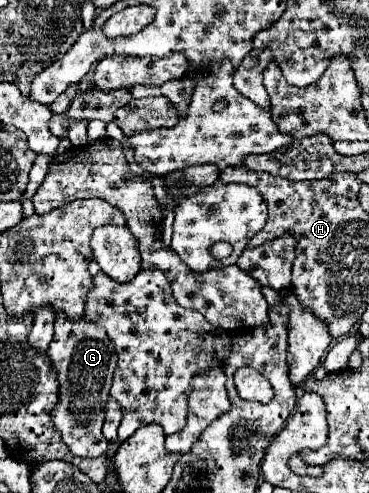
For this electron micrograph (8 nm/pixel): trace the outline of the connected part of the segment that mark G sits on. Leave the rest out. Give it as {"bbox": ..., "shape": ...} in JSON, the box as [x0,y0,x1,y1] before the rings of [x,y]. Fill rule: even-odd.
{"bbox":[48,314,118,458],"shape":[[[58,314],[54,324],[54,340],[50,342],[48,356],[60,380],[60,402],[58,408],[52,412],[54,426],[62,434],[62,440],[72,454],[80,458],[96,458],[104,454],[108,448],[108,440],[102,436],[104,406],[118,362],[112,340],[108,338],[104,328],[96,326],[86,318],[70,320],[66,314]]]}

